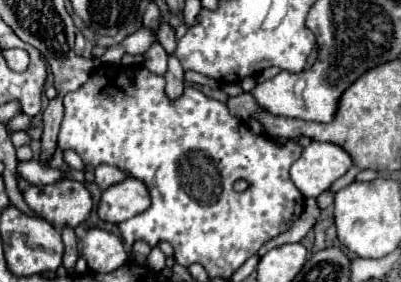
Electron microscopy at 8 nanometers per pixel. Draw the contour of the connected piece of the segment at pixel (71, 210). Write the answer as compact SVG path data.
M61 180L49 186L31 186L23 192L27 204L47 222L55 226L71 226L85 222L93 208L93 196L83 182Z

